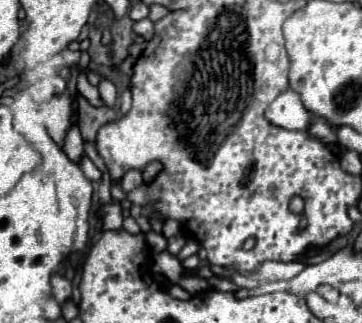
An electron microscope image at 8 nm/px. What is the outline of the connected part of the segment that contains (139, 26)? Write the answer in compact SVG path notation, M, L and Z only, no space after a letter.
M144 18L144 20L134 22L132 30L134 30L136 34L140 34L144 40L150 40L150 38L152 38L152 34L154 34L154 24L152 24L152 20L150 20L150 18Z

